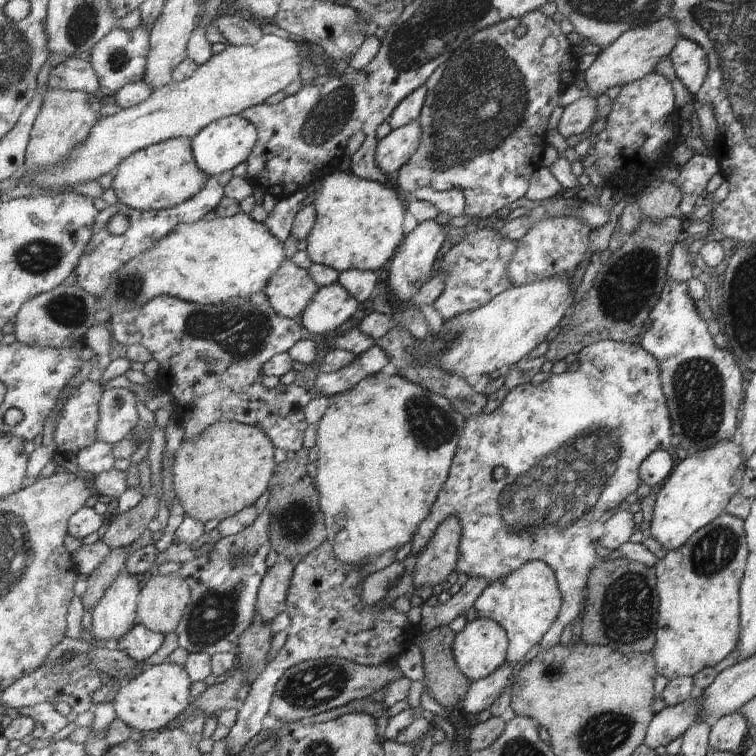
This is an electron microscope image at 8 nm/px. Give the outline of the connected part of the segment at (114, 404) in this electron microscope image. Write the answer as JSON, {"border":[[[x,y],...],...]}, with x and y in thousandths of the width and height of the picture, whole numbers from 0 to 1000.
{"border":[[[167,513],[140,515],[134,529],[134,556],[128,579],[148,589],[161,585],[188,558],[181,545],[181,524]]]}

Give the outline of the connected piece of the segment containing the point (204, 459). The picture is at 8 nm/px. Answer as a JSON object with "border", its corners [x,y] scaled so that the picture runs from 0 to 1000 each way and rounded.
{"border":[[[292,557],[287,558],[287,561],[282,561],[282,563],[276,563],[266,577],[261,577],[258,582],[250,582],[250,585],[243,585],[239,590],[237,598],[234,598],[234,614],[231,614],[231,619],[229,622],[231,644],[234,648],[234,657],[237,664],[239,664],[239,669],[245,675],[247,683],[253,685],[258,685],[258,688],[263,688],[263,690],[272,692],[276,688],[284,688],[288,690],[295,689],[296,687],[306,685],[306,683],[311,683],[320,677],[327,672],[332,672],[332,669],[337,668],[337,664],[348,656],[351,648],[357,648],[360,643],[361,630],[365,624],[364,606],[361,606],[361,601],[364,601],[365,590],[361,587],[358,579],[351,574],[351,571],[345,570],[345,566],[340,566],[337,563],[329,563],[327,561],[319,561],[319,558],[303,558],[303,557]]]}

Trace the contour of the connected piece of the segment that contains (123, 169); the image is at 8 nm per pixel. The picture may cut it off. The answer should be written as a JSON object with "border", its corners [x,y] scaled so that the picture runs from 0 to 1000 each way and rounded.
{"border":[[[246,181],[202,190],[165,209],[149,229],[148,250],[156,266],[187,279],[224,278],[258,262],[274,243],[275,230],[261,220],[254,185]]]}

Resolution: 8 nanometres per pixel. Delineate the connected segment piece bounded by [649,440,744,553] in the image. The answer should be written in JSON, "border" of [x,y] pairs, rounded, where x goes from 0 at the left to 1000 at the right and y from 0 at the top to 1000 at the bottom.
{"border":[[[954,582],[933,595],[919,598],[917,603],[902,602],[901,611],[870,651],[860,709],[882,731],[898,728],[917,704],[959,677],[964,661],[979,649],[983,624],[980,593],[968,582]]]}

